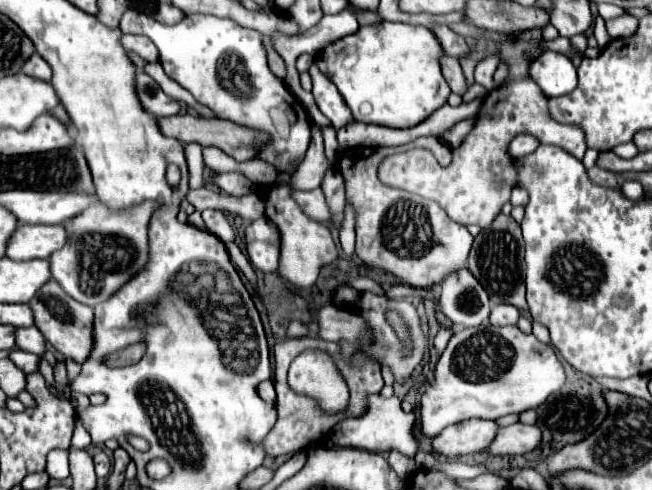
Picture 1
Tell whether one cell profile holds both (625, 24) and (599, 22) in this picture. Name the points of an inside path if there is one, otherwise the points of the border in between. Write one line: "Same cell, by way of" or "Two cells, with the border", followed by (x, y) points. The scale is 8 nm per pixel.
Two cells, with the border (606, 21), (606, 31), (608, 31), (610, 39), (613, 40)

